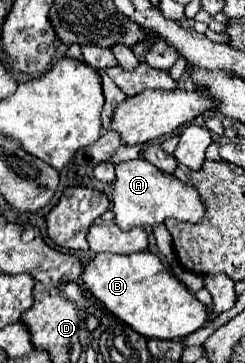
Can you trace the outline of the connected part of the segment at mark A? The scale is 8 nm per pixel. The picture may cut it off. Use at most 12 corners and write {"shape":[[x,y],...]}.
{"shape":[[145,157],[115,165],[115,223],[199,223],[199,193]]}

